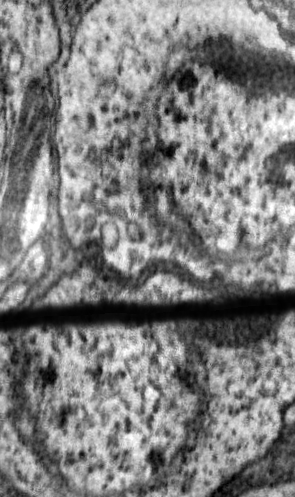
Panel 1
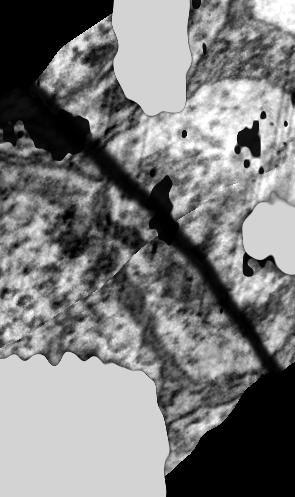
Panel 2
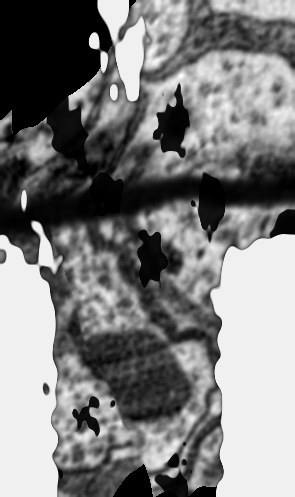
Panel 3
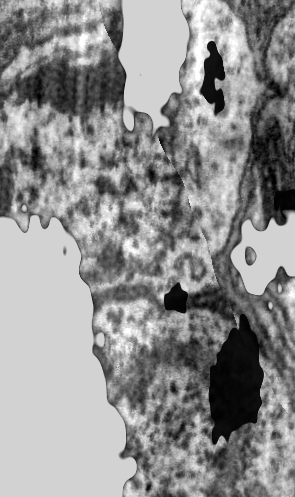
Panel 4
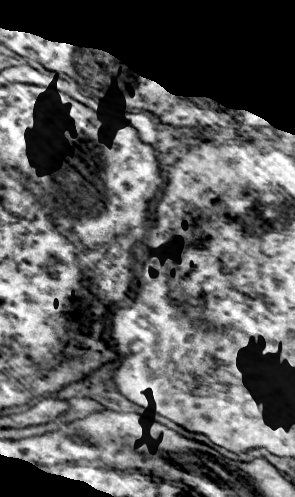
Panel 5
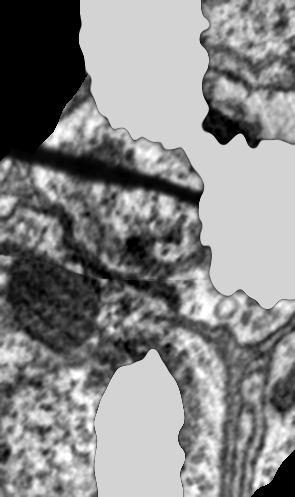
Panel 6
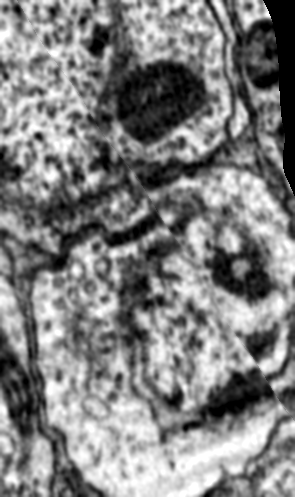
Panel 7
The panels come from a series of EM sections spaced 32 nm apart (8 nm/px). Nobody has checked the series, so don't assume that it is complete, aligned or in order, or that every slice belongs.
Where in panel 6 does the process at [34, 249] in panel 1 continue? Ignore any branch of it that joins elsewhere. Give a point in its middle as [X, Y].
[251, 392]

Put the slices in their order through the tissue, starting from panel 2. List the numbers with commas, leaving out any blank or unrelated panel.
2, 5, 7, 1, 6, 4, 3

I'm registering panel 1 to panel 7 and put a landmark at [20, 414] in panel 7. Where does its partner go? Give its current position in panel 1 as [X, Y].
[33, 90]

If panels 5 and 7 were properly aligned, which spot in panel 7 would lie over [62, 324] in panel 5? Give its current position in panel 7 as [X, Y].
[54, 201]

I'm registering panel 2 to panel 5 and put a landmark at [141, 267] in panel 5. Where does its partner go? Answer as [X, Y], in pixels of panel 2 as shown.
[122, 282]

